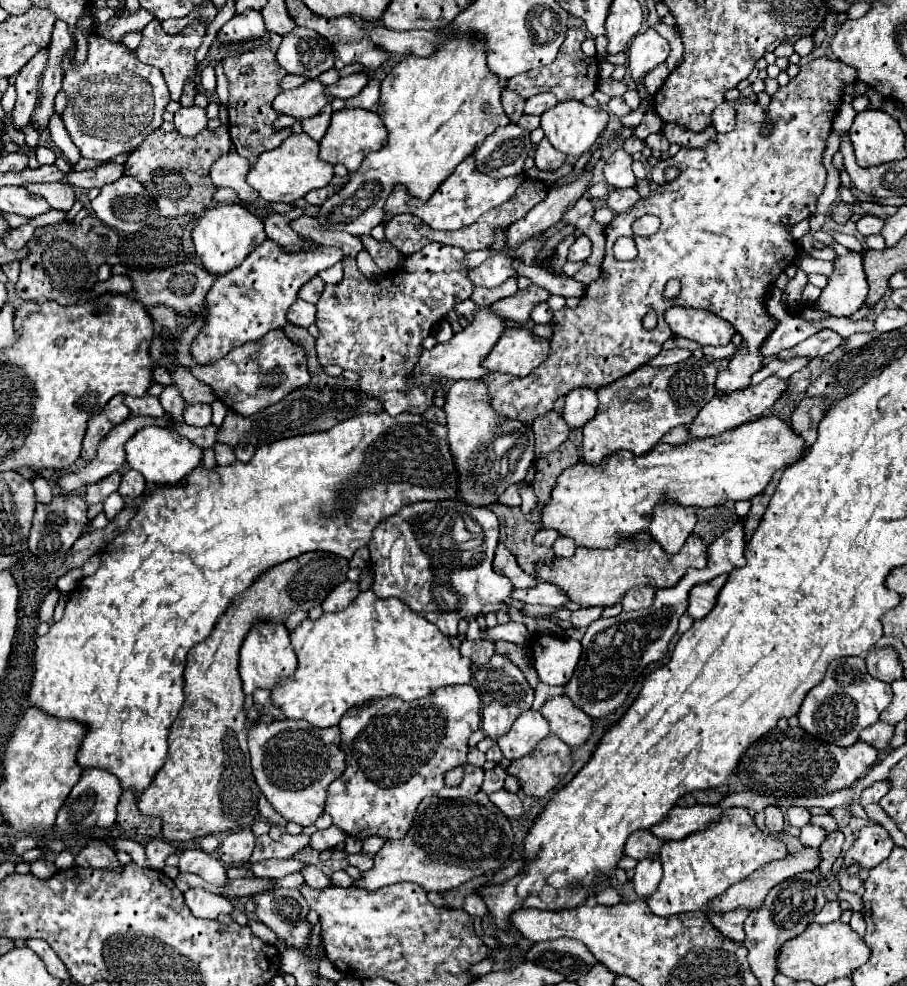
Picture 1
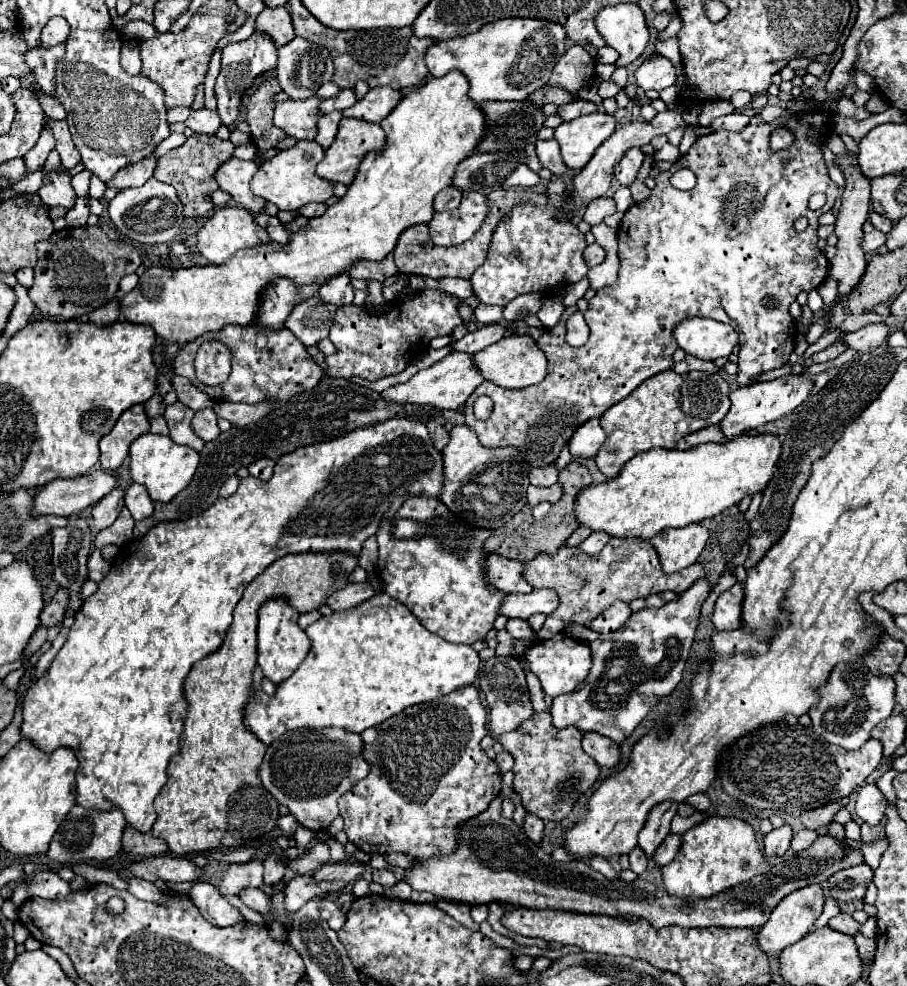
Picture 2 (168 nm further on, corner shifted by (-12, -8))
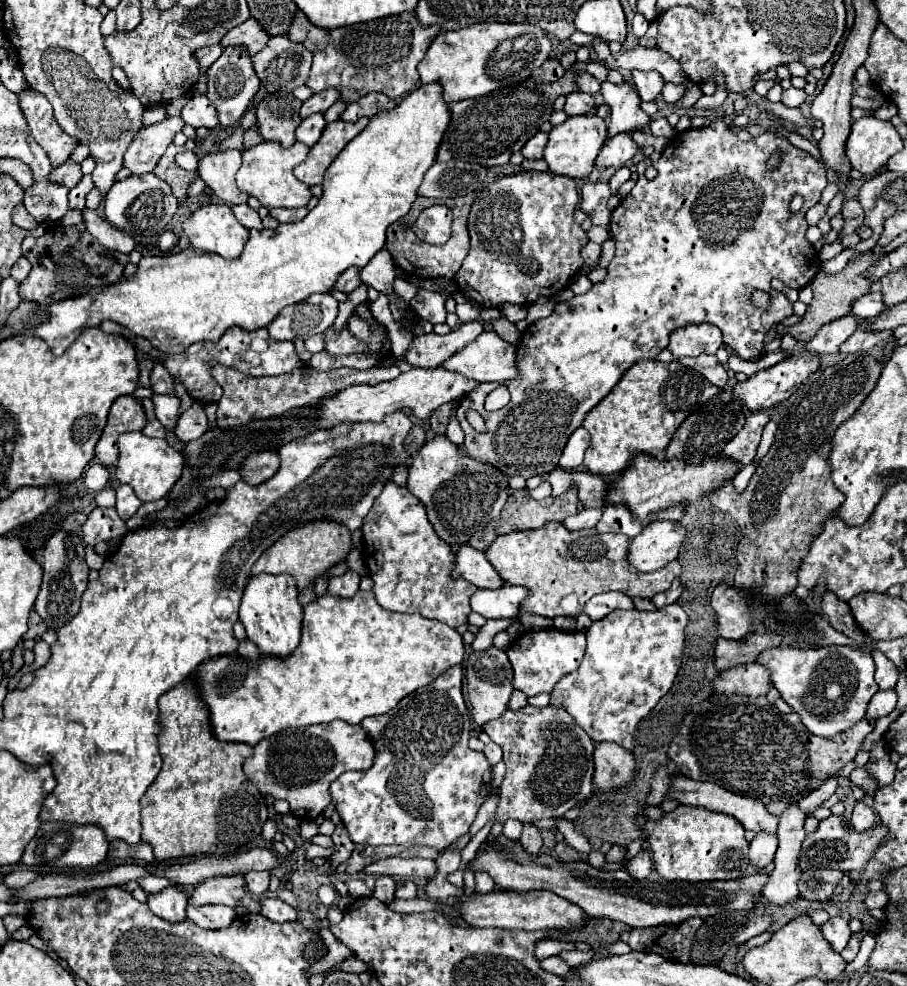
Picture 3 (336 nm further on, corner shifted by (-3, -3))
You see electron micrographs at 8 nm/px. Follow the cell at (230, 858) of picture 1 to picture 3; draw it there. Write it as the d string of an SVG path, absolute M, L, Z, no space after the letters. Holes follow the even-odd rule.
M213 876L201 882L189 898L193 904L225 904L225 906L243 906L249 912L259 912L259 904L253 896L245 892L245 878L237 876Z

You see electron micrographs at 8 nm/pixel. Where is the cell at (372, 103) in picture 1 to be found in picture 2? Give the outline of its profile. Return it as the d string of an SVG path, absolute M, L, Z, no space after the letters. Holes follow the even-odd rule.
M374 87L372 91L366 93L362 101L346 109L342 115L362 119L368 123L380 123L398 105L400 99L402 99L402 93L392 87Z

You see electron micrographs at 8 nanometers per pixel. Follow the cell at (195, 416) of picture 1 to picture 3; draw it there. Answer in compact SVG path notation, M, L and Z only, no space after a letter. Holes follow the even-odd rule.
M193 402L181 416L175 428L175 434L181 442L191 442L193 438L199 438L201 434L205 434L205 430L209 428L207 416L205 416L205 406L201 402Z

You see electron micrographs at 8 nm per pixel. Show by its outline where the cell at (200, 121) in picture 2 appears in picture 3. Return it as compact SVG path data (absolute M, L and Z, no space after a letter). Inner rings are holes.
M193 96L181 110L181 118L185 124L191 124L193 128L205 126L205 128L215 128L217 122L217 112L213 110L213 104L207 100L207 96Z

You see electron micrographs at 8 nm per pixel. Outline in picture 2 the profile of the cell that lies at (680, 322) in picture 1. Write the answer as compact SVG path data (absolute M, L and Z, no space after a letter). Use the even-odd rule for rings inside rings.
M690 317L674 329L674 339L682 351L698 359L728 357L738 345L738 333L720 321Z

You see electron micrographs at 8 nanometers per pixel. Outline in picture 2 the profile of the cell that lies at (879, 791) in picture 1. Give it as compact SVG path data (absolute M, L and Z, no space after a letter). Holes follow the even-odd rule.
M874 785L860 787L858 799L856 799L856 815L864 823L868 823L870 827L878 825L884 817L884 809L886 809L886 799L878 787Z

